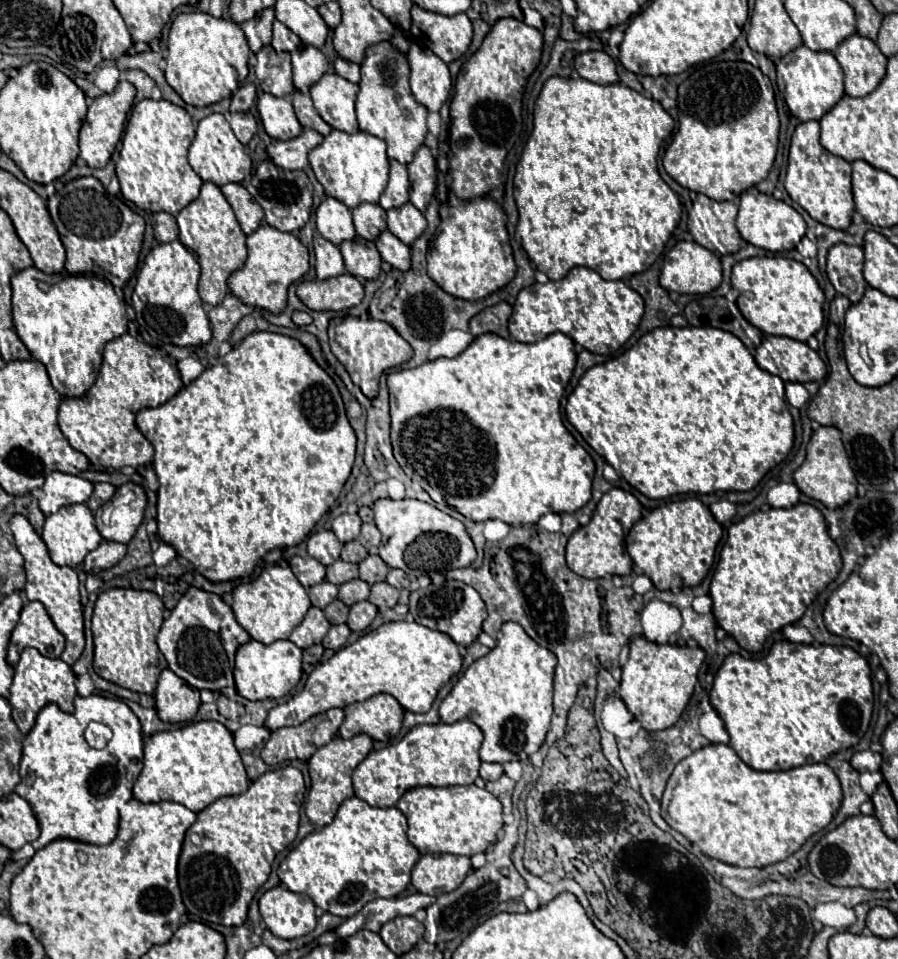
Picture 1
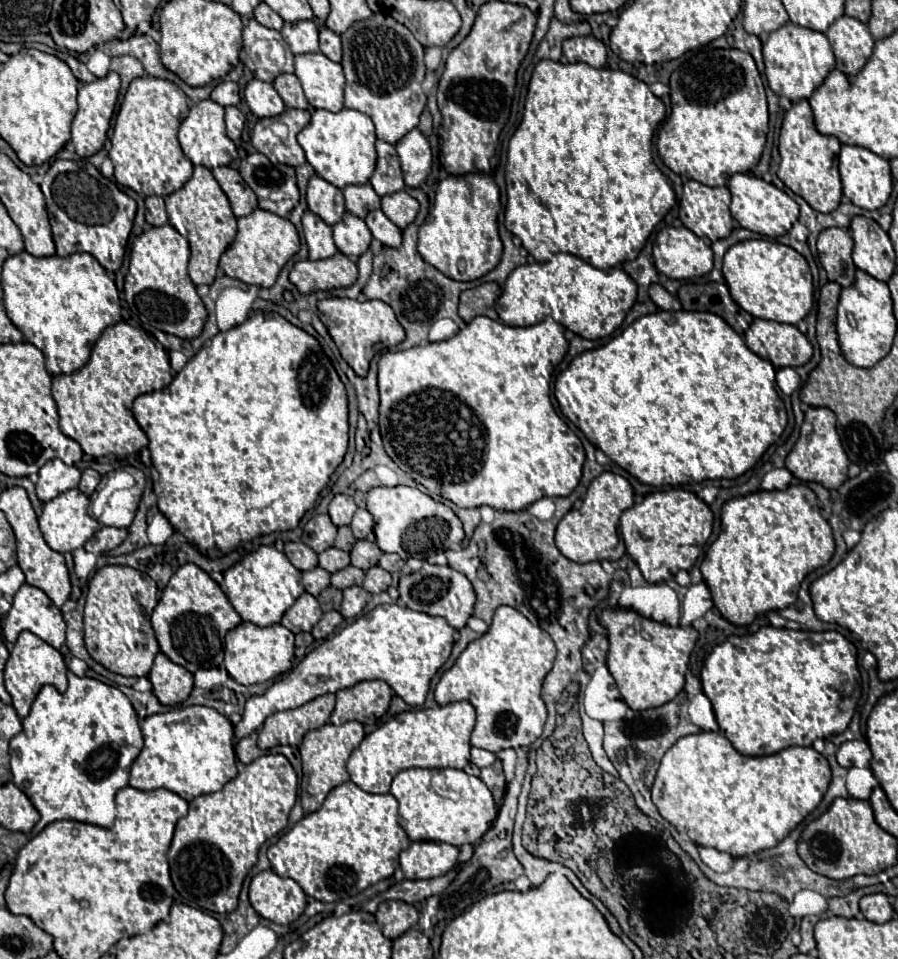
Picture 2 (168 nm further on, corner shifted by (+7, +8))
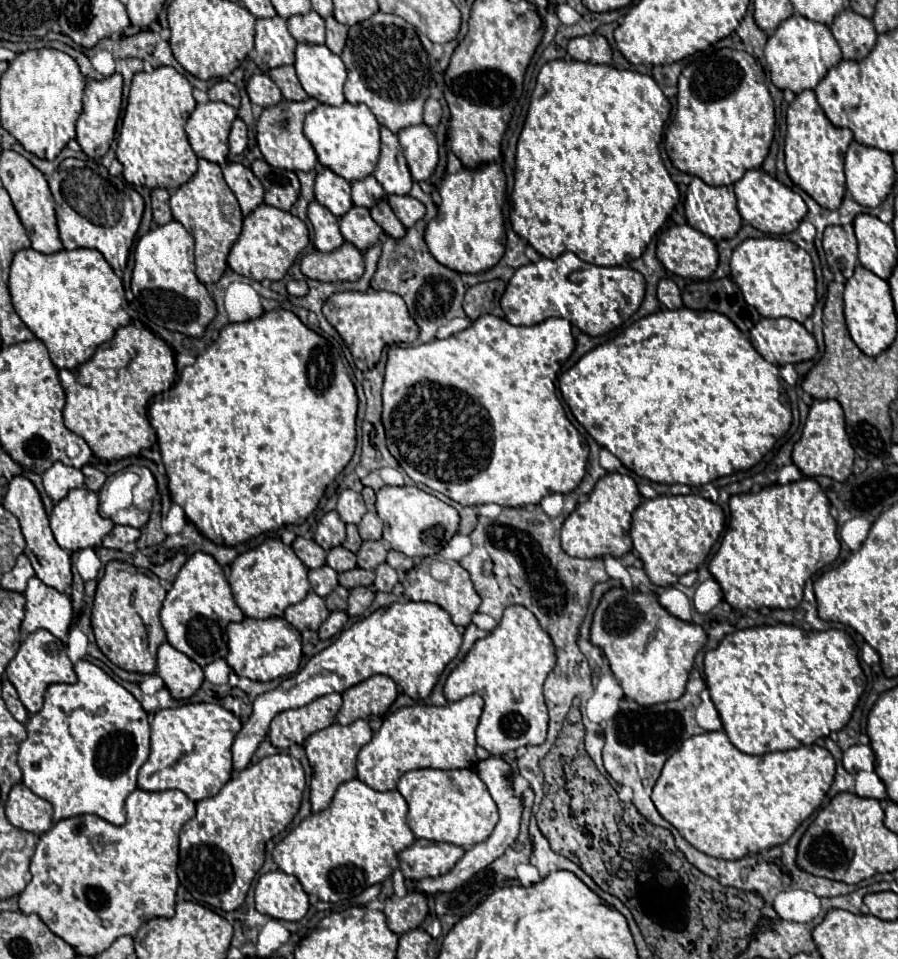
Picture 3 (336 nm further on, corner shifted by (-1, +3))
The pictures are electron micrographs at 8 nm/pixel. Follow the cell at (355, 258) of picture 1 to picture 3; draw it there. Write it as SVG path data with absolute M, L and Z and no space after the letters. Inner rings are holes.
M353 206L339 220L339 226L341 226L341 234L343 234L345 242L353 244L361 252L365 252L373 244L377 244L381 232L383 232L381 226L377 226L373 222L373 218L369 216L369 210L367 208L359 208L359 206Z

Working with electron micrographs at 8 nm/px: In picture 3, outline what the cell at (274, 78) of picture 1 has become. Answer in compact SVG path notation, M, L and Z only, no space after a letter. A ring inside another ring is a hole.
M281 16L259 18L255 24L255 64L261 72L295 64L297 42Z

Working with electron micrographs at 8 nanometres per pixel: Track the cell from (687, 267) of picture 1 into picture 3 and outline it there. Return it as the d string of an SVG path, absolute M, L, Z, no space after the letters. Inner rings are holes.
M689 224L671 226L661 232L657 258L671 274L691 280L707 280L719 262L713 240Z

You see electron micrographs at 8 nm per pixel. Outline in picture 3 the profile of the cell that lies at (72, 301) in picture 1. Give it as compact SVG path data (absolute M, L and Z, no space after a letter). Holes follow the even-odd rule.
M79 248L55 254L19 250L11 264L9 292L17 316L47 346L57 370L79 368L99 344L113 338L117 328L129 324L121 278L97 250Z

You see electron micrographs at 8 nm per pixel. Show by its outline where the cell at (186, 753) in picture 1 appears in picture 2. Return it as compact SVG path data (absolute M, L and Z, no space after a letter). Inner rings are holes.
M191 705L155 713L141 721L145 745L131 765L129 785L141 791L169 789L191 801L205 793L219 791L227 781L235 779L233 723L219 711L205 705Z

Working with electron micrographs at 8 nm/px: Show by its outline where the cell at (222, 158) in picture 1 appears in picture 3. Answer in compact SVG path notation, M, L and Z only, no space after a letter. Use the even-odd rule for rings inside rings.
M225 102L197 104L195 112L189 116L185 124L189 144L197 154L197 158L215 164L227 162L229 158L227 136L235 118L237 118L237 110Z

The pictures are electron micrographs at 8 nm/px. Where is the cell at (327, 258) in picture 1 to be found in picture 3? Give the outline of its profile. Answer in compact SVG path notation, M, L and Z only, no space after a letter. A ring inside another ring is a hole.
M309 204L309 220L315 230L315 248L319 252L333 252L343 246L343 236L339 232L339 220L321 204Z

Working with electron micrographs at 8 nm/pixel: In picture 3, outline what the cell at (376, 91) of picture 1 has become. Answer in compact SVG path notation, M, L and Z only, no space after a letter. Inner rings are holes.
M377 12L369 20L351 26L347 46L341 52L341 60L347 68L347 102L369 106L377 122L393 134L401 128L421 124L423 106L431 96L429 84L433 80L433 68L437 64L431 52L431 40L395 14ZM401 78L407 82L401 82Z

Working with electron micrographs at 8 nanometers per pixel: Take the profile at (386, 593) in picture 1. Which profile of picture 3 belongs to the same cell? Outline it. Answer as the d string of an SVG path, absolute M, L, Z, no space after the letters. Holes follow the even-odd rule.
M379 564L375 568L375 574L377 574L377 578L373 582L375 590L379 590L379 592L391 592L395 588L395 584L397 584L397 572L389 564Z

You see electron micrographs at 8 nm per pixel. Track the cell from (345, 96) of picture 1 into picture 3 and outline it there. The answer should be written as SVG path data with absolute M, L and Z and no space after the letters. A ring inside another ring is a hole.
M297 44L295 70L303 90L311 98L329 106L341 106L345 102L343 94L343 84L347 80L345 64L325 44L321 46Z

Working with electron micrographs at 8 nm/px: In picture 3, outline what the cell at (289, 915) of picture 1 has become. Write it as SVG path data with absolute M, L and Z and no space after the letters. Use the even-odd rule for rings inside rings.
M281 870L267 872L255 886L257 910L275 920L299 922L309 910L309 898L295 876Z

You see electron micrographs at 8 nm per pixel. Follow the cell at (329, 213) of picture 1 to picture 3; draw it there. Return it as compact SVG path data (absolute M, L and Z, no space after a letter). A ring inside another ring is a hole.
M323 168L315 178L315 200L339 218L353 208L351 184L329 168Z

